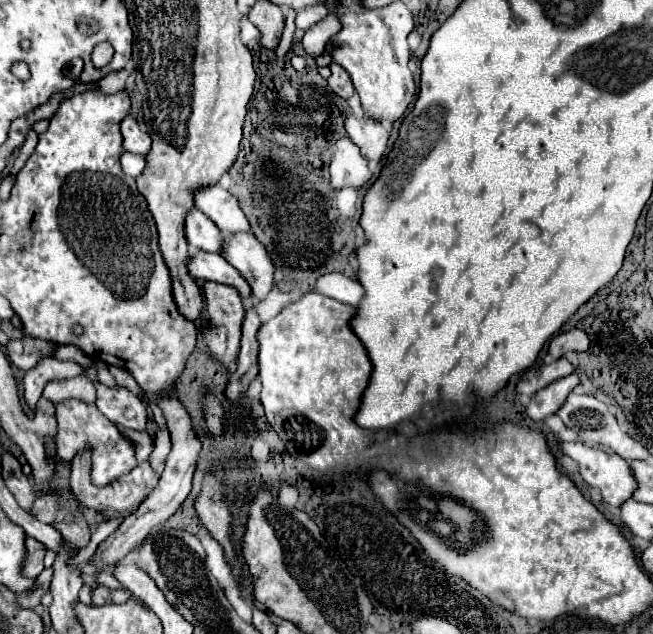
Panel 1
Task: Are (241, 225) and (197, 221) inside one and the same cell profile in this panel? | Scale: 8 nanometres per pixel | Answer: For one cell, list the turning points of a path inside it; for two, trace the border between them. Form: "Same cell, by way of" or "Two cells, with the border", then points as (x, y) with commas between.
Two cells, with the border (195, 208), (198, 208), (204, 215), (207, 215), (226, 237)

